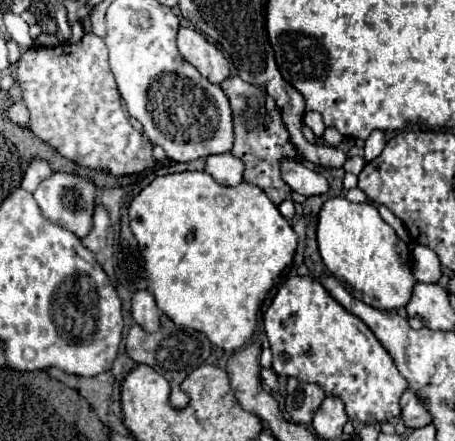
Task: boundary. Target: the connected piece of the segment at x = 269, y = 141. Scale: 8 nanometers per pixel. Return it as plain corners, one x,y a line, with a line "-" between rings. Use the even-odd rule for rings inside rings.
238,75
228,77
222,83
222,89
230,101
232,119
234,119
234,147
230,153
244,161
244,181
254,183
260,189
264,189
266,195
274,201
274,205
280,205
292,193
292,189
280,177
280,161
282,159
302,161
298,149
290,141
280,109
276,107
272,97
268,97
256,85
242,81
-
264,105
266,105
266,111
264,111

